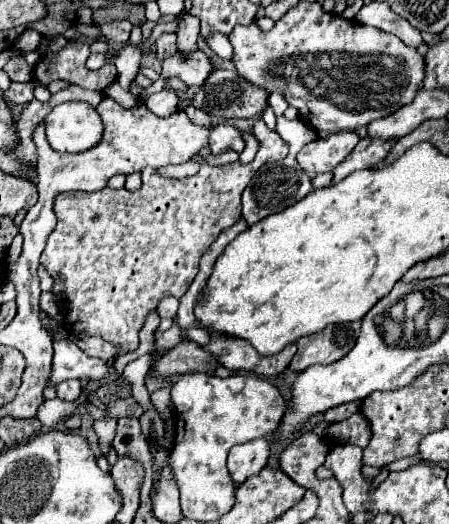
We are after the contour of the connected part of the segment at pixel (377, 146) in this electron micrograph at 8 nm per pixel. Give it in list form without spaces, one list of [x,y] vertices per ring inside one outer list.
[[[363,138],[355,146],[355,150],[333,170],[333,184],[341,182],[343,178],[347,178],[355,170],[377,168],[385,160],[385,156],[389,154],[393,144],[395,144],[393,140],[369,140],[369,138]]]

